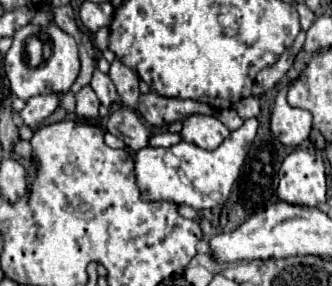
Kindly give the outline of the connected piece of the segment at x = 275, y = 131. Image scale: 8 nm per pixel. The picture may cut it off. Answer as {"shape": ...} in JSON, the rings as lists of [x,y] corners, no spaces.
{"shape":[[[293,83],[278,92],[270,118],[270,134],[284,146],[298,146],[308,138],[312,128],[312,114],[300,108],[292,108],[287,102],[286,95]]]}

